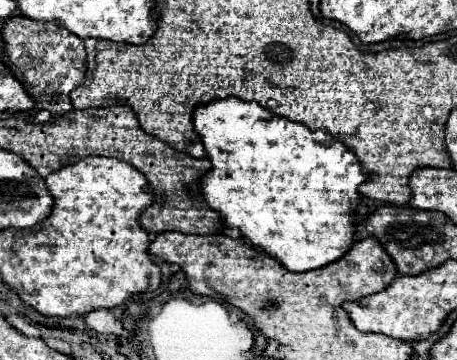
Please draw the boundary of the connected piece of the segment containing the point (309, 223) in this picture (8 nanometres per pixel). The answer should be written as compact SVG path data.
M215 99L193 111L193 125L201 137L211 169L201 177L201 195L221 215L225 227L235 227L253 245L263 247L289 271L311 271L343 257L353 245L351 211L359 203L357 187L367 179L357 157L327 131L311 131L301 123L281 119L257 103Z

